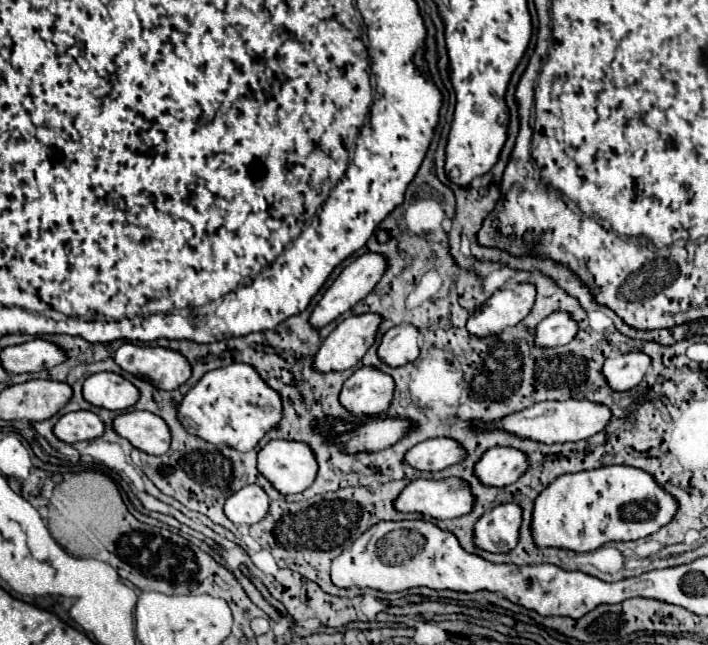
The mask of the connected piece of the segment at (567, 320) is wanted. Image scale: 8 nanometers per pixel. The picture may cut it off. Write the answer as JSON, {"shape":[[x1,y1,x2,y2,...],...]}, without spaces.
{"shape":[[555,311,537,325,535,343,539,347,567,345,575,337,575,331,579,331,575,319,571,319,567,311]]}

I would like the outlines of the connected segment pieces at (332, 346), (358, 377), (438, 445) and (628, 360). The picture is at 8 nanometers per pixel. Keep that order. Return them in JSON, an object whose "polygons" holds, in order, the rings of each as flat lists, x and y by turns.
{"polygons":[[[375,313,351,315,343,319,323,341,313,367,321,373,345,371,353,367,373,345,381,321,383,317]],[[361,367,345,381,339,399,353,415,367,417,385,413,391,405,393,393,395,381,391,375,379,371,377,367]],[[435,437,423,441,407,451,405,461,419,471,441,471,467,457,467,449,449,437]],[[643,351,617,355,615,359,607,359,603,365,603,375,615,391,629,391,641,383,651,365,651,357]]]}

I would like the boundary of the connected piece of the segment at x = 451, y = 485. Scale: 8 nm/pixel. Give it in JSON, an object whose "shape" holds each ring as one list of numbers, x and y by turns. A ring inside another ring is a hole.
{"shape":[[415,479,395,501,403,513,421,513,427,519,453,519,467,515,475,505,475,495,463,479]]}

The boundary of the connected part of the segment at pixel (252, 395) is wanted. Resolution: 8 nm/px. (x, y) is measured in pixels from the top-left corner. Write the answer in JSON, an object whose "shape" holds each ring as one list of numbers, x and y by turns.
{"shape":[[233,363,205,373,179,405,179,421,189,433,209,443,229,445,237,451,255,449,281,417,281,395,261,379,255,367,247,363]]}

